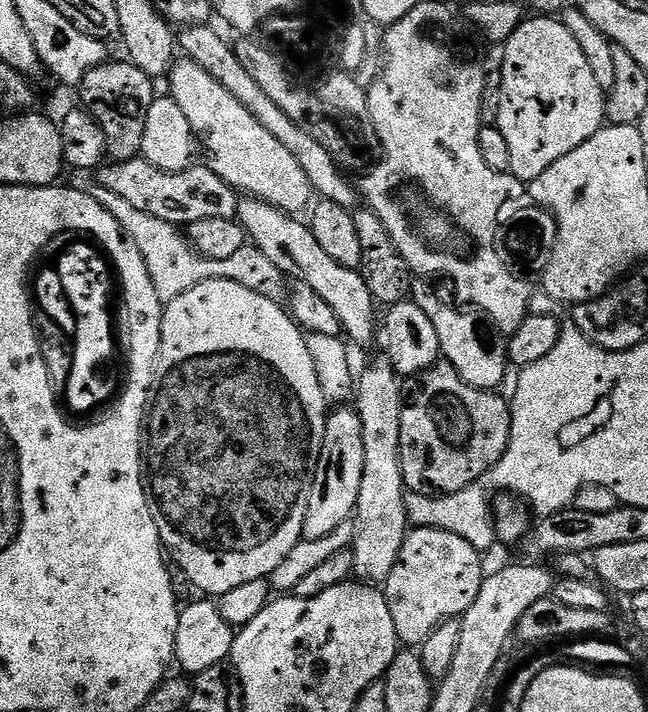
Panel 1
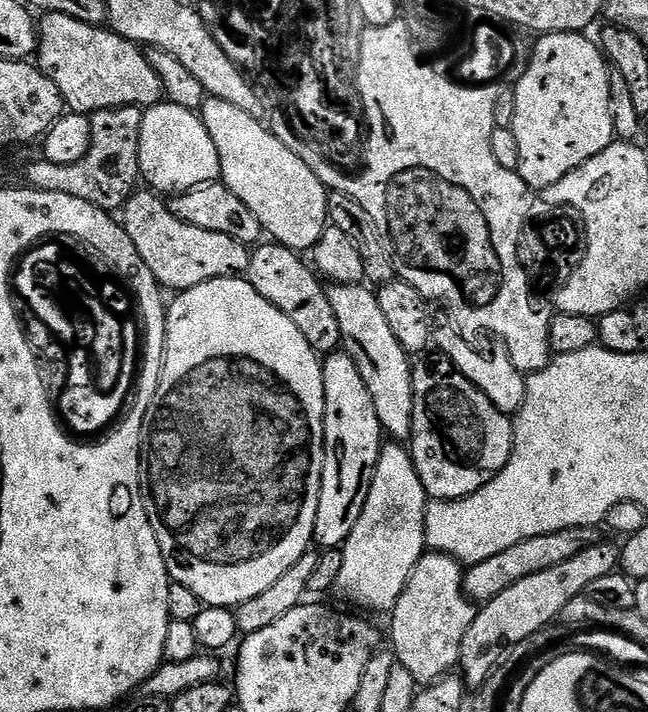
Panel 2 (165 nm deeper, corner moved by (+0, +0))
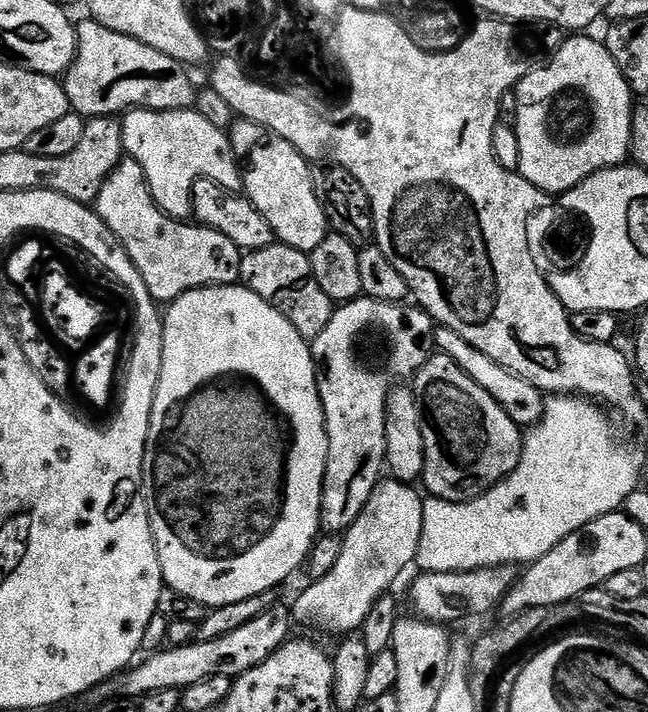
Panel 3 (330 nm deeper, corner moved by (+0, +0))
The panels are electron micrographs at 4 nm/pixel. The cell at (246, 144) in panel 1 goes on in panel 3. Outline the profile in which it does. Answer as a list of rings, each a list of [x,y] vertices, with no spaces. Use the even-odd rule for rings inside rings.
[[[237,119],[230,129],[230,139],[234,154],[242,165],[243,195],[255,206],[258,214],[262,214],[262,218],[266,218],[266,222],[270,222],[270,230],[274,230],[279,243],[289,244],[290,247],[297,248],[299,252],[311,254],[330,234],[330,229],[326,214],[316,197],[312,168],[304,159],[304,155],[298,150],[294,150],[294,146],[290,146],[290,142],[286,142],[286,138],[275,136],[267,128],[258,126],[249,120]]]

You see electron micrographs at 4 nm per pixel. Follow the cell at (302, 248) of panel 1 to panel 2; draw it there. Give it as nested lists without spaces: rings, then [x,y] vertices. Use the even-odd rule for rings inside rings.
[[[332,284],[328,288],[330,306],[338,318],[340,343],[343,351],[358,366],[362,382],[370,394],[370,402],[378,414],[378,422],[393,441],[408,442],[412,438],[412,411],[414,390],[412,389],[412,365],[410,353],[400,345],[390,331],[382,306],[378,306],[376,292],[371,287],[359,284]]]

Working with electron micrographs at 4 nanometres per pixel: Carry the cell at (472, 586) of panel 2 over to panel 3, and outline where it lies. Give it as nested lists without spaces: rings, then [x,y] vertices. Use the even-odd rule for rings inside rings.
[[[513,565],[499,568],[476,568],[473,572],[420,572],[412,584],[412,608],[417,617],[429,624],[453,626],[471,616],[484,616],[501,607],[504,597],[516,583],[518,572]]]

